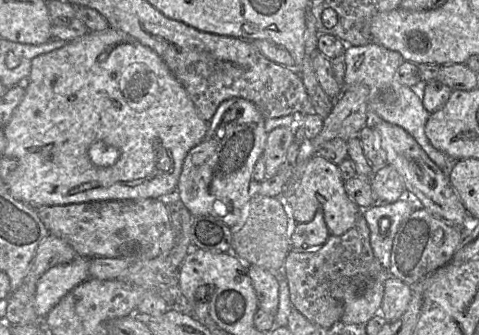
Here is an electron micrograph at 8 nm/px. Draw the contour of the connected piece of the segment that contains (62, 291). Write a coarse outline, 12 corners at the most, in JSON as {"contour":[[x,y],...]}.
{"contour":[[76,256],[41,276],[34,302],[44,319],[90,278],[91,259]]}

